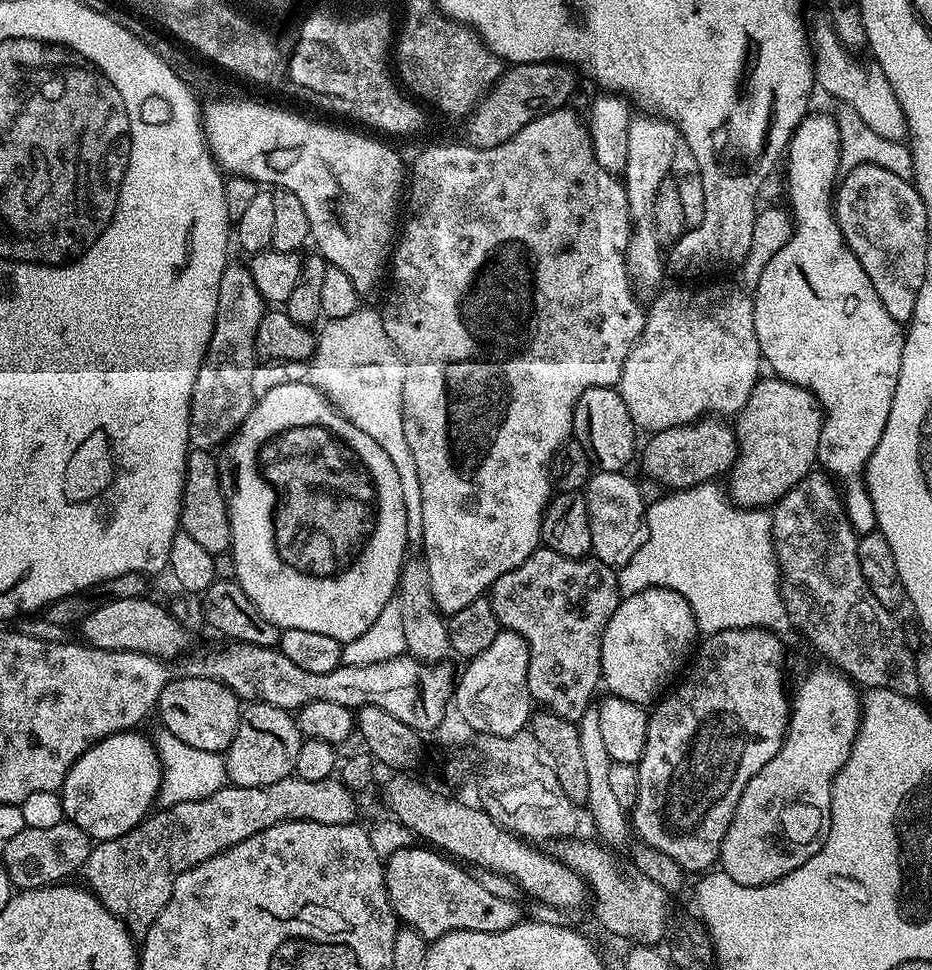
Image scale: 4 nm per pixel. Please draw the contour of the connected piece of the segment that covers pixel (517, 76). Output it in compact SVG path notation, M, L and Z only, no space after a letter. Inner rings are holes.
M560 61L515 64L509 67L467 117L467 143L473 148L498 146L514 138L514 134L518 134L519 130L538 117L565 107L578 88L575 75L577 73L571 65L561 64Z

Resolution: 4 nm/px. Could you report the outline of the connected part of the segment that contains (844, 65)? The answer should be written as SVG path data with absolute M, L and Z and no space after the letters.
M824 22L810 32L810 43L816 65L816 84L824 92L829 92L840 104L849 104L858 110L858 115L876 134L884 138L903 141L908 136L908 118L902 108L902 102L896 97L896 91L879 64L863 64L859 55L845 48L831 23Z

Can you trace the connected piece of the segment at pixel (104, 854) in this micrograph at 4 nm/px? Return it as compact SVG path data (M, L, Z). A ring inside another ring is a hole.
M295 774L282 778L282 782L270 782L270 786L257 788L238 788L225 786L201 800L178 802L161 807L145 816L136 828L113 840L99 841L93 847L90 858L82 869L83 883L104 903L118 919L123 921L133 937L142 938L154 926L154 918L162 914L166 902L170 902L170 894L174 890L174 882L186 870L206 862L206 858L214 858L214 854L222 854L230 846L238 846L238 842L246 842L246 838L254 838L262 830L270 826L278 826L291 820L306 822L322 822L323 824L350 824L356 817L357 793L352 791L339 778L329 778L310 782Z

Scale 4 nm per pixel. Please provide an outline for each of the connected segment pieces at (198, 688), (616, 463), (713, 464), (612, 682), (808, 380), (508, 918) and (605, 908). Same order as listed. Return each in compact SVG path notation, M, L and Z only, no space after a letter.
M181 676L169 679L162 690L158 705L158 717L163 731L174 734L174 738L182 738L186 746L194 746L197 750L227 753L230 742L238 730L238 722L242 711L242 701L222 682L202 678L201 676Z
M615 387L586 389L576 403L572 431L574 439L586 450L586 454L599 471L601 468L604 472L620 472L631 460L633 463L637 455L638 429L636 423L632 421L630 410L626 410L626 402L622 402Z
M705 418L683 428L667 428L651 433L649 440L639 453L638 464L640 460L645 474L664 490L683 490L715 481L719 472L731 472L736 460L736 434L724 418Z
M647 588L633 596L623 597L610 622L606 622L606 630L602 634L600 675L603 687L605 689L608 687L607 691L611 695L626 698L626 702L651 705L669 687L667 684L672 679L673 681L677 679L676 671L689 663L698 644L696 636L698 637L698 629L694 614L686 600L677 592L665 588Z
M809 114L804 117L804 121L796 127L796 132L792 135L792 140L786 149L786 164L788 160L788 200L792 203L790 215L794 221L792 237L786 242L782 250L774 258L770 259L770 264L766 266L759 278L758 284L754 289L754 330L758 334L758 346L760 347L761 357L772 367L771 371L780 379L797 384L803 388L810 389L816 395L816 401L824 410L824 425L822 426L822 438L818 442L818 464L825 473L833 477L856 476L859 477L864 469L868 467L870 454L874 454L874 446L882 438L882 430L886 430L886 418L890 418L890 406L894 402L894 390L898 386L898 374L902 370L902 350L906 332L902 325L890 314L886 314L886 306L878 298L874 290L874 285L870 283L870 278L866 278L866 270L862 270L862 262L854 258L850 246L846 246L846 238L842 238L842 230L838 226L834 215L834 189L838 184L838 174L840 167L840 133L836 125L835 115L815 116Z
M428 846L399 848L386 858L384 881L392 912L401 925L410 927L431 942L448 932L501 932L521 923L515 899L490 894L475 875L463 872L455 859Z
M565 838L563 840L554 840L551 841L550 844L550 854L556 860L561 860L566 866L570 866L570 870L574 870L574 874L578 874L582 879L584 879L584 883L588 886L588 891L590 893L591 899L594 901L596 899L596 920L601 924L602 927L605 928L608 932L613 932L616 936L621 936L624 940L632 940L633 945L636 946L652 946L657 943L656 939L659 938L660 935L663 934L664 931L669 931L670 928L670 920L668 924L668 900L670 900L669 893L666 893L662 890L662 886L654 886L654 882L650 882L650 878L646 878L645 876L639 874L631 874L632 876L627 876L626 873L620 869L620 864L615 860L613 853L609 851L605 845L597 842L595 839L592 840L580 840L581 838Z

